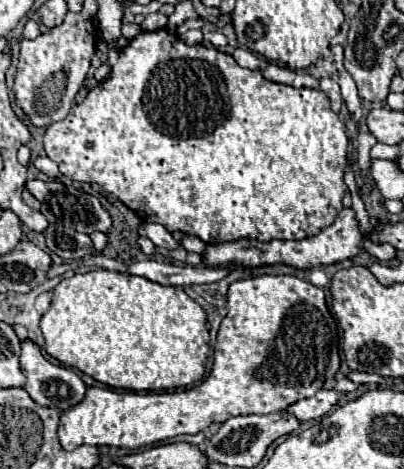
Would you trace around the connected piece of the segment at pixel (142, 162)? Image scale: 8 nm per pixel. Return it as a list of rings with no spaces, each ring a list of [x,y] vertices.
[[[142,31],[134,37],[128,47],[120,53],[118,63],[112,67],[112,75],[98,83],[80,105],[74,105],[70,113],[52,123],[44,135],[46,155],[60,167],[60,173],[86,183],[98,183],[104,191],[118,197],[126,207],[130,207],[144,223],[160,223],[170,233],[182,231],[186,235],[200,237],[204,243],[224,243],[236,239],[306,239],[318,235],[324,227],[332,225],[338,211],[342,209],[342,197],[346,193],[344,169],[348,165],[346,149],[348,137],[346,127],[340,117],[330,109],[328,97],[320,89],[294,89],[288,85],[272,83],[262,77],[260,71],[250,71],[240,67],[232,55],[226,55],[218,49],[208,49],[204,45],[188,47],[176,33],[160,31]]]

